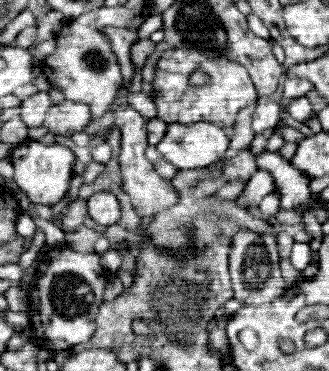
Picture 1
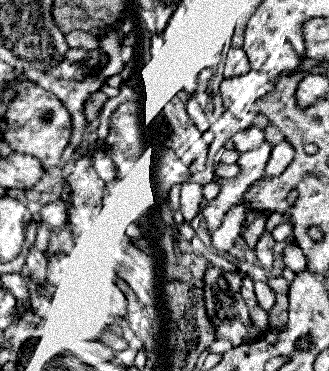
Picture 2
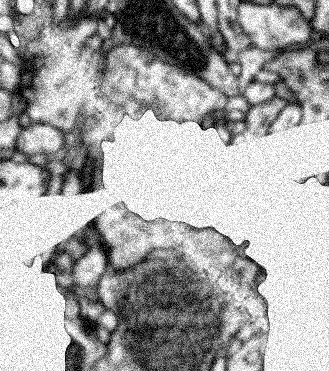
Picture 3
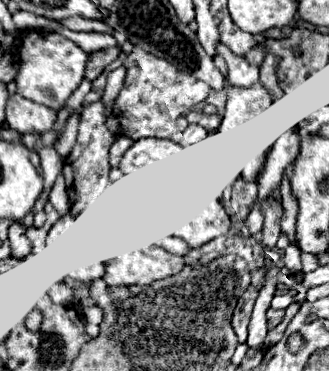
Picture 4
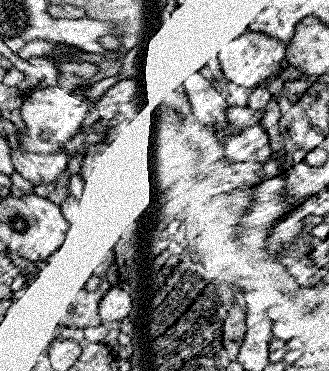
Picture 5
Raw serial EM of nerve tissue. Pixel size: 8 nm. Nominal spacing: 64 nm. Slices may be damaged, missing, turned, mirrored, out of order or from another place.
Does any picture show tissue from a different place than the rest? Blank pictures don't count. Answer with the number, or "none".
none

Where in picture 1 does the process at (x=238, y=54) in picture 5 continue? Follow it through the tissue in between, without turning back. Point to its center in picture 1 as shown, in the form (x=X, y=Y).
(x=313, y=24)

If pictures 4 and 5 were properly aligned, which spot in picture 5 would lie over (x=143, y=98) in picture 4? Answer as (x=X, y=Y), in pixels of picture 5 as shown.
(x=129, y=107)

